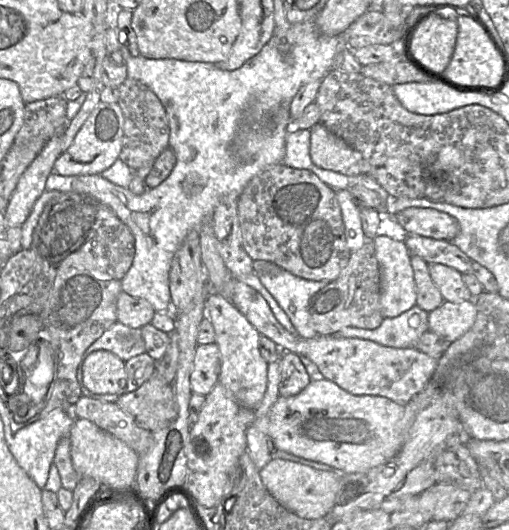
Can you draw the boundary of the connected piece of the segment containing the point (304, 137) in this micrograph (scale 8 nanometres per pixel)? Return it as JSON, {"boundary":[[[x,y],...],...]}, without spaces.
{"boundary":[[[314,20],[304,21],[301,23],[291,24],[285,34],[284,37],[277,37],[273,34],[273,36],[269,39],[269,41],[263,46],[258,54],[254,57],[246,61],[240,68],[228,71],[223,70],[217,65],[211,63],[201,63],[201,62],[188,62],[182,61],[177,59],[148,59],[141,55],[139,56],[132,56],[127,60],[127,78],[135,79],[146,85],[150,88],[155,95],[159,98],[160,102],[162,103],[165,113],[168,120],[169,125],[169,146],[172,151],[175,153],[176,156],[176,163],[173,167],[173,170],[169,174],[169,176],[157,187],[147,189],[141,195],[133,194],[128,188],[120,187],[111,183],[110,181],[106,180],[100,174],[94,175],[79,175],[79,176],[61,176],[55,172],[51,172],[51,174],[47,177],[45,182],[45,191],[41,194],[41,196],[36,200],[34,206],[25,220],[25,222],[21,225],[21,247],[25,249],[25,234],[24,234],[24,226],[31,218],[32,214],[34,213],[35,207],[39,200],[43,197],[44,194],[50,191],[59,191],[62,193],[65,192],[74,192],[79,194],[85,194],[88,196],[93,197],[98,202],[103,205],[109,207],[115,215],[129,227],[131,230],[134,239],[135,239],[135,256],[132,262],[131,267],[129,268],[128,272],[121,280],[121,287],[122,291],[126,292],[128,295],[143,299],[147,301],[156,312],[173,312],[172,304],[171,304],[171,293],[170,293],[170,286],[169,286],[169,271],[171,267],[172,259],[179,249],[181,244],[183,243],[186,236],[193,230],[200,230],[203,224],[212,223],[213,225],[213,213],[217,205],[224,197],[236,197],[237,199],[241,195],[242,191],[249,183],[249,181],[262,169],[275,165],[275,164],[284,164],[289,167],[297,168],[297,169],[305,169],[309,170],[314,173],[322,182],[327,184],[329,187],[336,191],[336,197],[341,209],[342,219],[345,228],[345,236],[346,236],[346,244],[348,249],[351,252],[355,252],[362,248],[362,246],[366,242],[366,236],[362,230],[362,223],[360,217],[360,205],[356,202],[355,198],[353,197],[352,193],[349,191],[352,185],[361,184],[369,190],[376,192],[379,197],[382,199],[383,204],[385,205],[388,196],[390,196],[383,187],[370,175],[362,174],[357,176],[346,176],[344,174],[325,170],[322,168],[317,167],[310,158],[310,129],[292,129],[292,120],[290,117],[290,103],[294,98],[295,94],[299,90],[299,88],[311,81],[315,80],[322,80],[323,77],[333,68],[333,63],[336,56],[345,48],[348,48],[346,42],[342,35],[334,35],[334,36],[326,36],[320,33],[315,25]]]}

